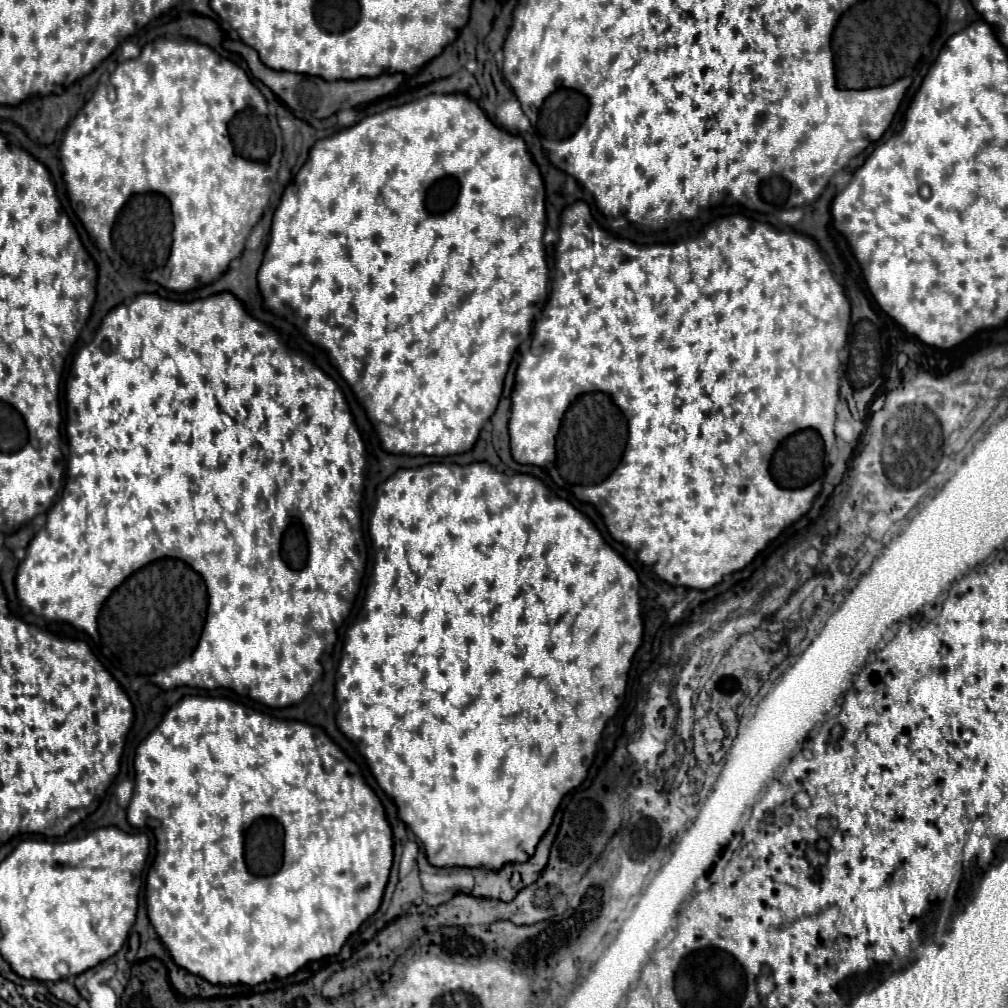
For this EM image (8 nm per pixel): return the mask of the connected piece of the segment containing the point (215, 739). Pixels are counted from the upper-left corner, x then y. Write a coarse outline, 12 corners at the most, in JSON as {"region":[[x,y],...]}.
{"region":[[184,697],[140,743],[148,917],[214,985],[336,955],[392,827],[302,721]]}

